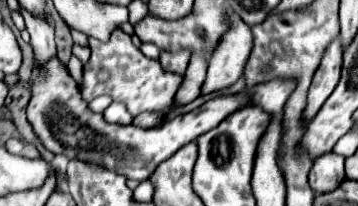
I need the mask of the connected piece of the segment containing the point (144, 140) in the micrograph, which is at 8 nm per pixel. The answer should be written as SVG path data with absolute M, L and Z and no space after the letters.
M58 56L50 58L42 66L36 68L32 86L30 86L30 104L26 108L28 122L32 124L36 136L44 144L44 148L52 154L64 154L68 158L78 158L88 164L102 166L116 174L122 174L128 180L148 180L158 164L166 158L174 156L184 144L196 140L200 134L218 126L228 114L232 114L238 106L246 106L246 92L236 96L218 96L204 102L200 108L178 114L166 124L158 128L138 128L134 124L106 124L102 116L88 110L88 104L82 100L78 84L68 72L68 66L58 60Z

